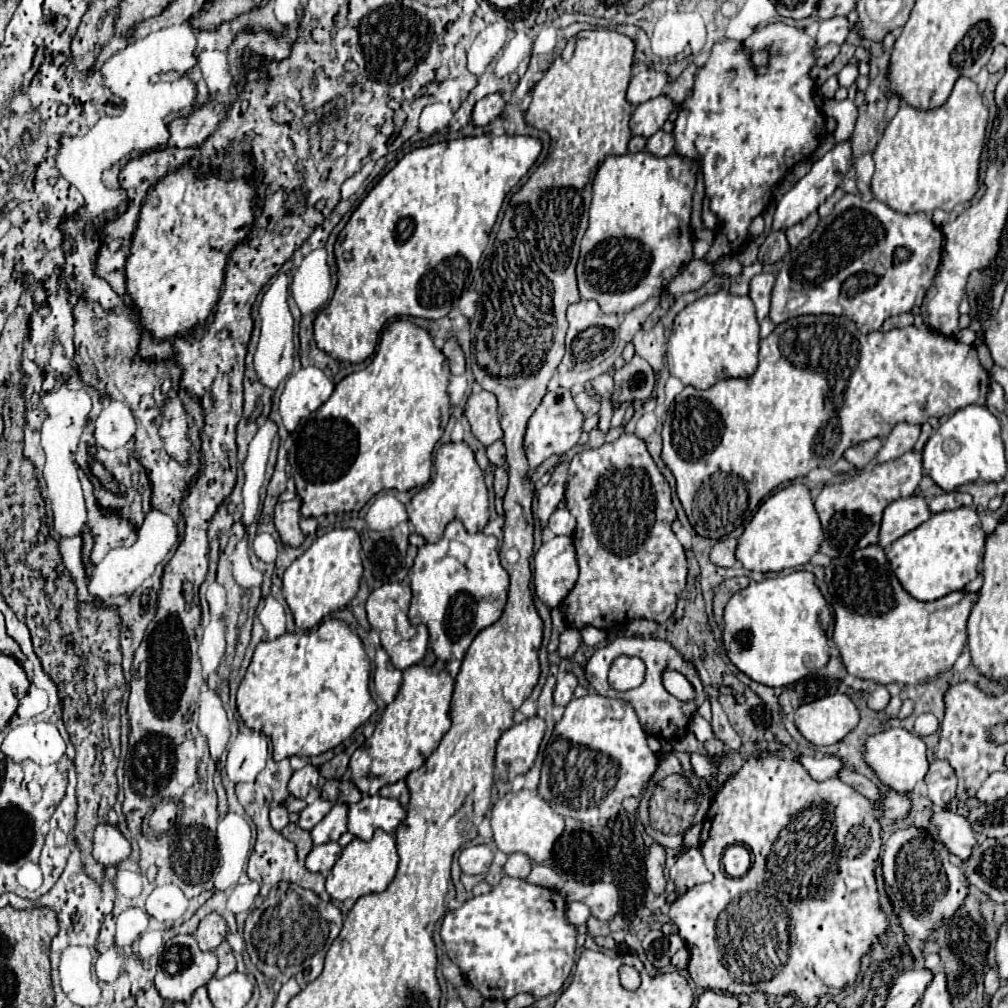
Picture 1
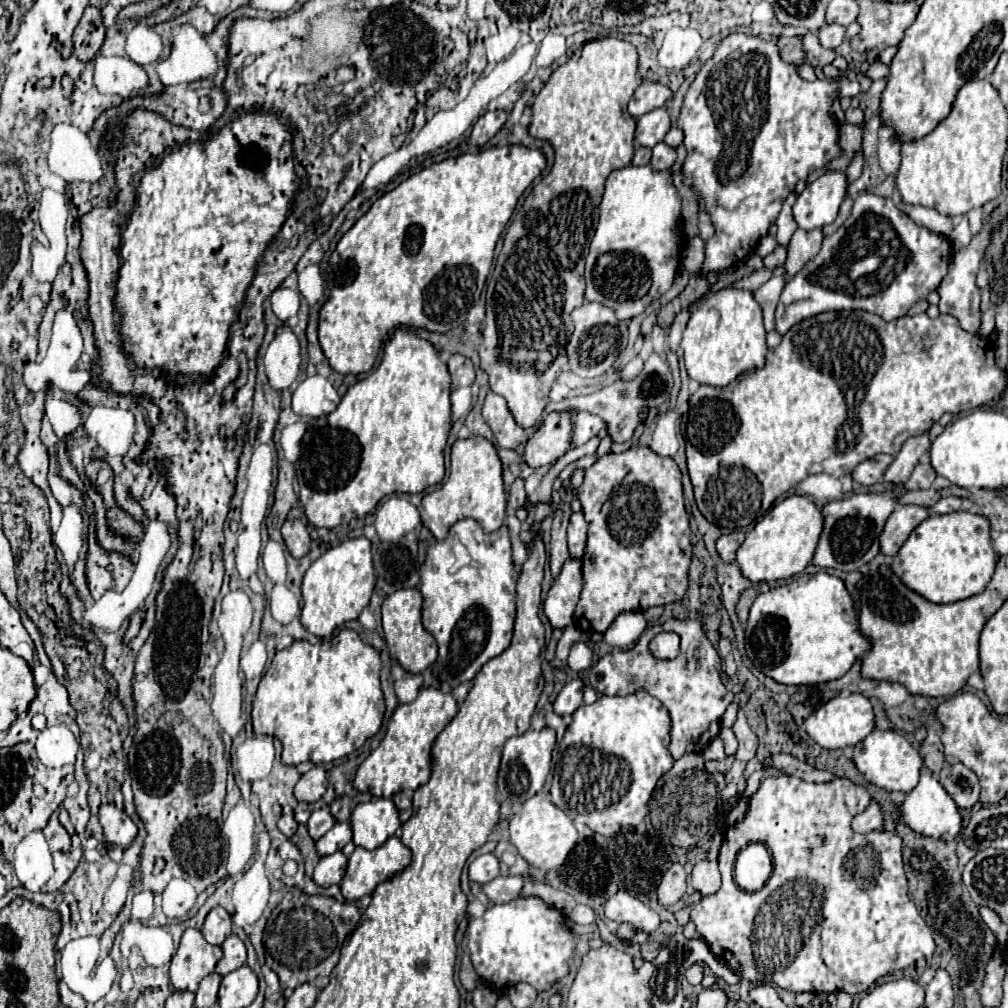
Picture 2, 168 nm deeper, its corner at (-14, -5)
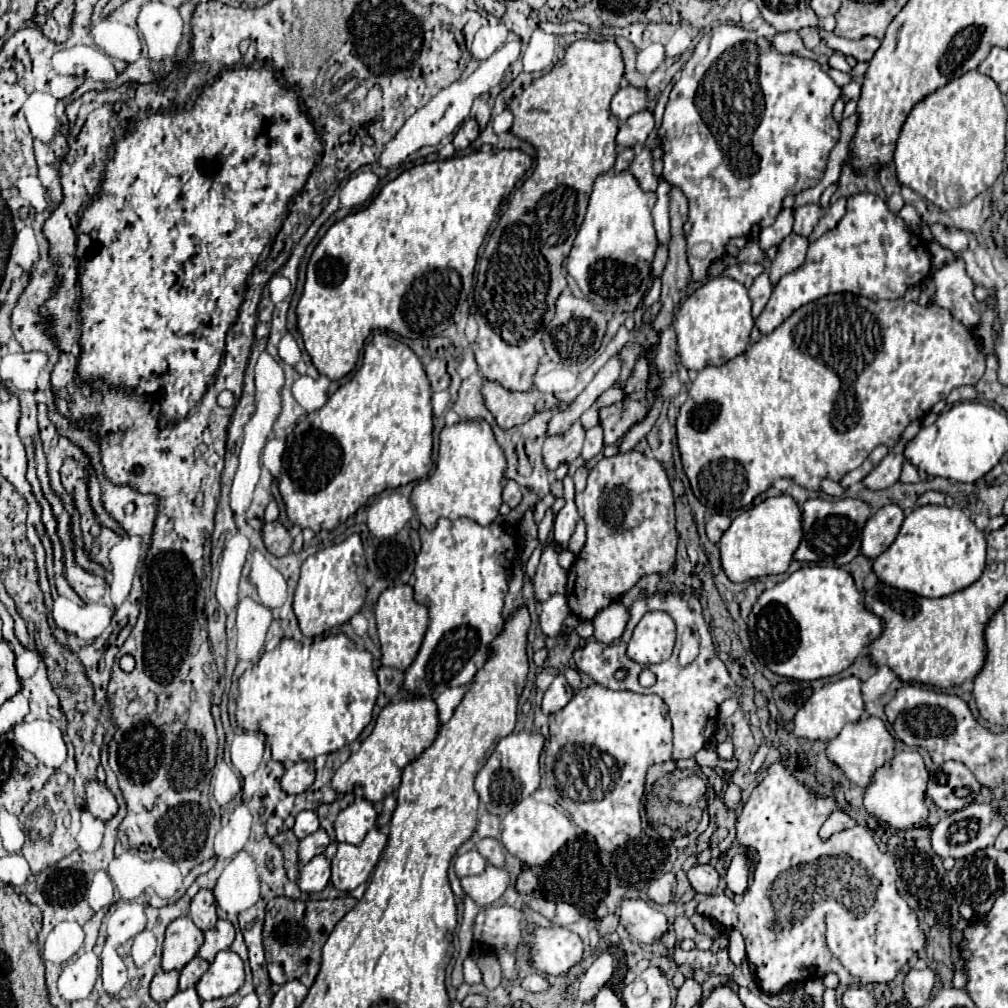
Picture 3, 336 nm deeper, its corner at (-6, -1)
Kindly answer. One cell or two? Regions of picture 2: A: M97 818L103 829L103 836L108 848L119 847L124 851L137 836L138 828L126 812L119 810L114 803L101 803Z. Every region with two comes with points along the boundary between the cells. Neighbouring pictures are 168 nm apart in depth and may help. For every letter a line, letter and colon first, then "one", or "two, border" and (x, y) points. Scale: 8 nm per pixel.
A: one

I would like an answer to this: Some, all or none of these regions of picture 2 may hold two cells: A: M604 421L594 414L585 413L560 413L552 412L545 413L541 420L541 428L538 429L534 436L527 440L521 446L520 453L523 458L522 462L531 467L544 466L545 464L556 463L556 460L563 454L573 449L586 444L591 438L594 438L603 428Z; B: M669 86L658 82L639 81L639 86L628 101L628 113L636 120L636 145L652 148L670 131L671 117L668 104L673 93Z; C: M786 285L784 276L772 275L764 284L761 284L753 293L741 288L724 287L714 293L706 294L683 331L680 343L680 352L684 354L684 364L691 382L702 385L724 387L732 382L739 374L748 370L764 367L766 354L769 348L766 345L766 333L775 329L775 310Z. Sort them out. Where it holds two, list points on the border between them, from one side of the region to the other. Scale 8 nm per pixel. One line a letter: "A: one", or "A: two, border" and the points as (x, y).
A: two, border (575, 414), (571, 424), (570, 448)
B: two, border (667, 106), (662, 105), (659, 108), (652, 109), (637, 121)
C: two, border (753, 293), (753, 298), (762, 314), (763, 327), (767, 331)

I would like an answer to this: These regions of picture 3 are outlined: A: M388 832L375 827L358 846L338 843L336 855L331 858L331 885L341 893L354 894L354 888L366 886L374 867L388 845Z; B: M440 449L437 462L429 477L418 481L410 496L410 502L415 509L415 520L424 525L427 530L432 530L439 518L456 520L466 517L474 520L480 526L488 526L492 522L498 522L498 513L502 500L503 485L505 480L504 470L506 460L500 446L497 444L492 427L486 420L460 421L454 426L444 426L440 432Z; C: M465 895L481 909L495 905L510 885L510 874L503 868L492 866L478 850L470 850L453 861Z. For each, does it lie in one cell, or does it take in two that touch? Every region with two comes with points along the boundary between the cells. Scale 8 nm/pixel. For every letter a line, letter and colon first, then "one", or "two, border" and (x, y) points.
A: one
B: one
C: two, border (489, 863), (480, 873), (460, 878)

